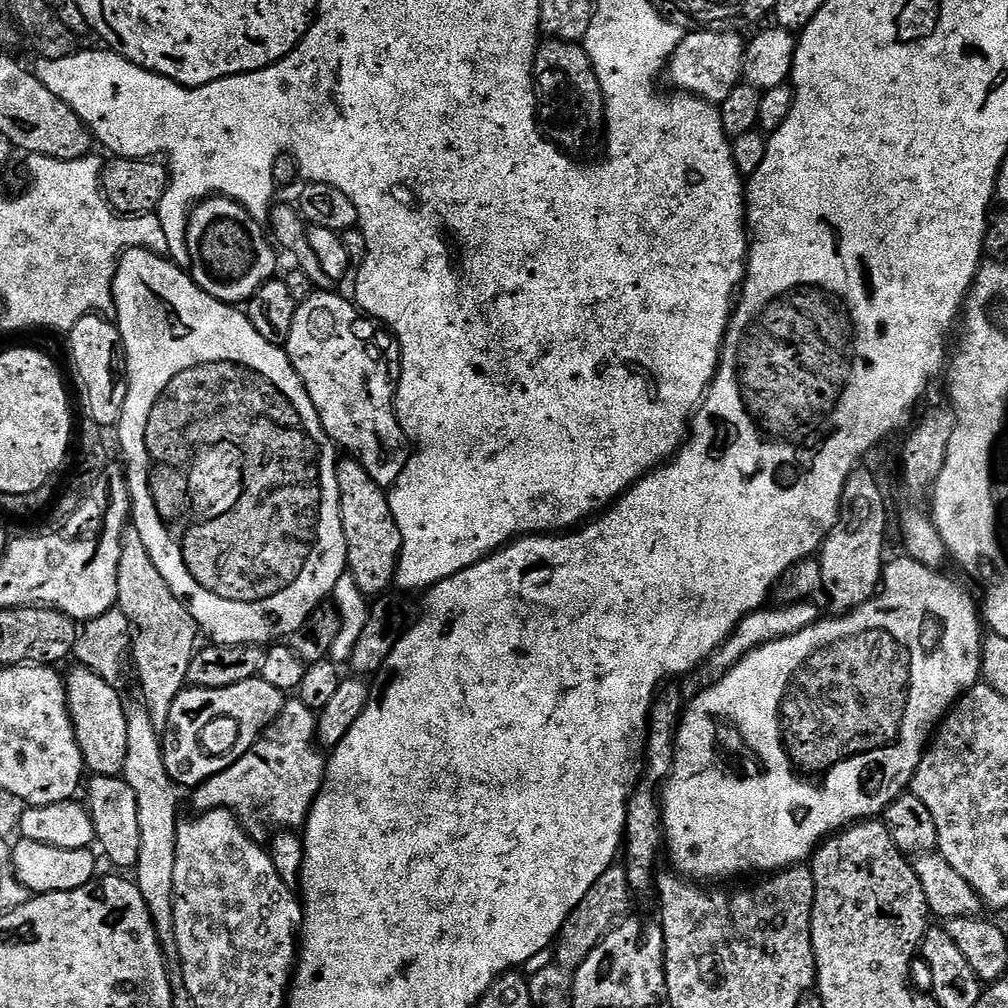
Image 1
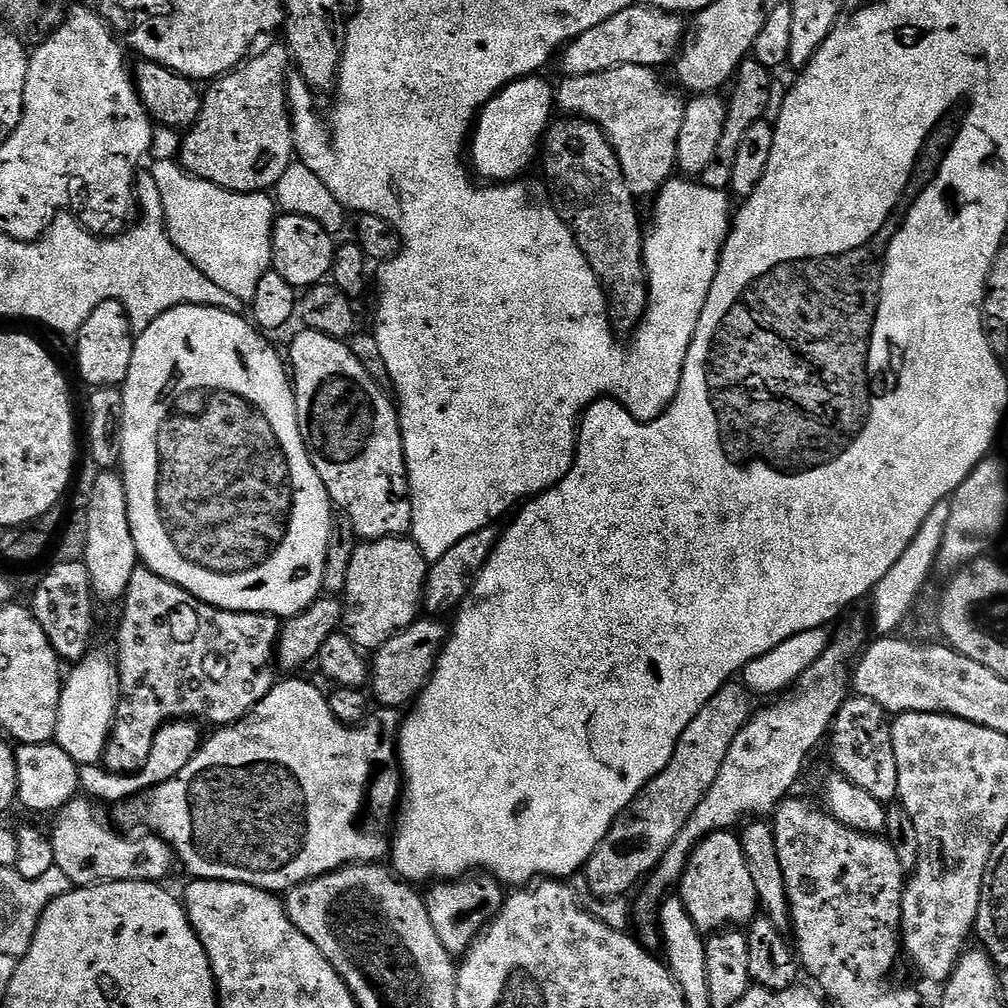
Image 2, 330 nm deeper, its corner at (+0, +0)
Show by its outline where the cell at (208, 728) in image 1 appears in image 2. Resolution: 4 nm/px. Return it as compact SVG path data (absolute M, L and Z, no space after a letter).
M190 720L183 721L169 721L164 724L163 727L157 729L157 732L154 736L154 743L150 748L150 757L147 758L143 767L135 773L118 773L111 772L108 769L104 768L103 765L99 763L94 764L83 764L79 770L79 782L81 791L93 801L103 804L106 802L109 806L115 806L119 803L127 803L129 800L155 788L158 785L161 785L164 781L169 781L170 778L177 776L178 771L182 770L190 758L194 756L197 750L200 748L202 743L202 735L198 730L199 725Z

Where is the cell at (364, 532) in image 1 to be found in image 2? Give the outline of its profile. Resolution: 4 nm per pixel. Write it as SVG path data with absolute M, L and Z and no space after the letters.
M387 536L357 543L342 593L342 631L361 650L375 650L421 615L430 561L411 538Z

